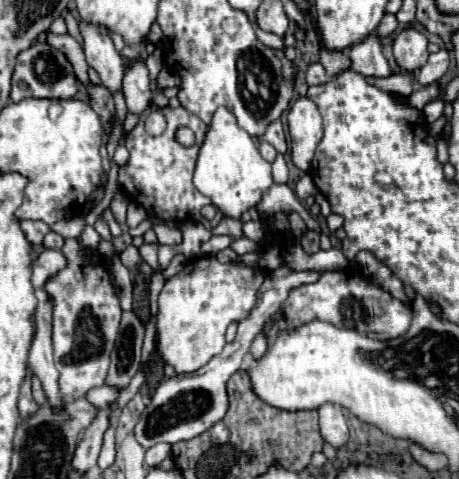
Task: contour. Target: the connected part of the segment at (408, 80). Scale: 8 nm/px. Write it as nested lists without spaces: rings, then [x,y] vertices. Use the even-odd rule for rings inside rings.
[[[400,72],[400,74],[392,74],[392,76],[386,76],[386,78],[376,78],[376,76],[366,76],[368,82],[372,82],[372,86],[380,86],[380,90],[388,90],[390,94],[398,92],[398,94],[404,94],[408,96],[414,88],[412,88],[412,74],[408,72]]]

